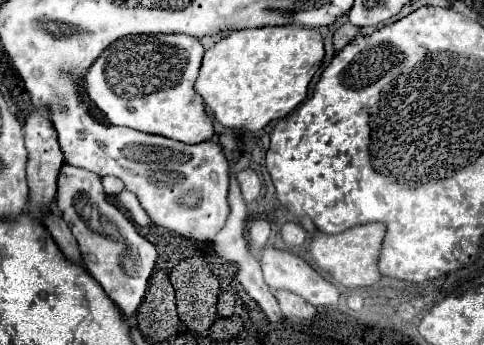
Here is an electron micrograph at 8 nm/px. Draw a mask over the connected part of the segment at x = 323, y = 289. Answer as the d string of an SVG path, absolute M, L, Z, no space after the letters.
M267 245L261 251L261 267L263 267L265 281L273 291L279 291L279 289L293 291L293 293L301 295L305 301L309 301L311 305L315 305L315 307L327 307L327 305L333 305L333 303L339 301L339 291L329 281L325 281L305 259L301 259L295 253L281 251L281 249L275 249L275 247Z

